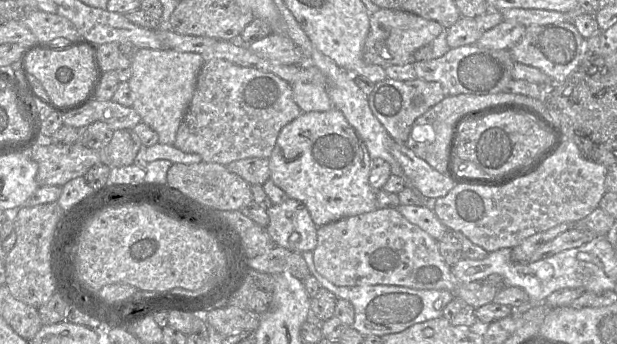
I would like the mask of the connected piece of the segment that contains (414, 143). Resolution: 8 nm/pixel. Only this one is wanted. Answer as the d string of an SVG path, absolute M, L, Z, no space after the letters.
M507 92L488 95L458 94L446 96L441 102L415 120L405 145L413 151L416 156L426 161L432 168L445 174L447 148L456 120L465 113L476 111L487 106L497 105L517 105L532 108L539 111L546 118L552 119L543 98L536 99Z

